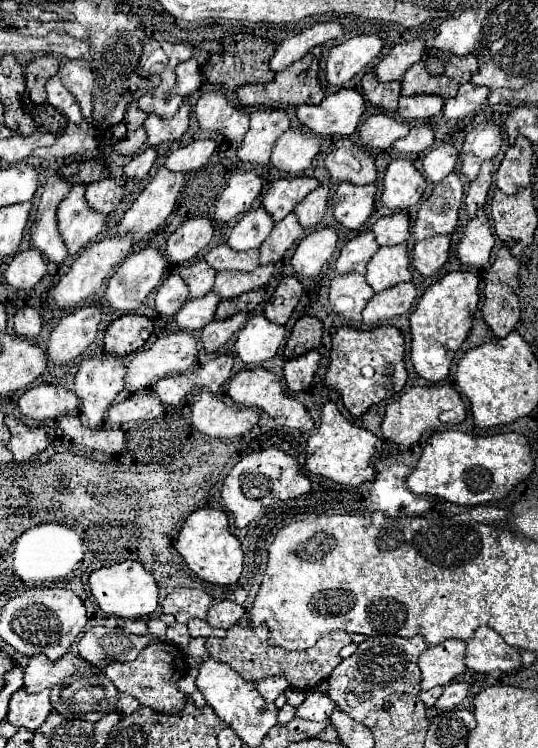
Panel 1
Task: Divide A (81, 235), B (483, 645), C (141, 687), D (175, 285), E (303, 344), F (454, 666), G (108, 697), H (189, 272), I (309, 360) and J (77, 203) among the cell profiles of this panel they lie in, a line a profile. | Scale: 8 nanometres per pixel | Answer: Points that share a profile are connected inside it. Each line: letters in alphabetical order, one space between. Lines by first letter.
A J
B
C
D
E
F
G
H
I

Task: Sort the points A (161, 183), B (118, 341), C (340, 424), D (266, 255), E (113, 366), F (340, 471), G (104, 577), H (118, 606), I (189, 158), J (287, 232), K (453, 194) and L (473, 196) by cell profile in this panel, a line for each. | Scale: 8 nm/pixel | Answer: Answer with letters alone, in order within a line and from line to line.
A
B
C F
D J
E
G H
I
K
L

